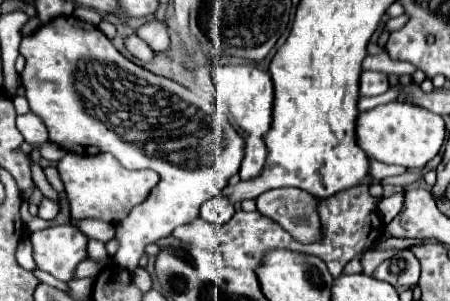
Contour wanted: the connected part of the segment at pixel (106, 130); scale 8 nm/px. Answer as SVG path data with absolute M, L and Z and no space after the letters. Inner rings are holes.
M57 17L41 25L33 35L25 37L19 53L27 61L21 73L21 83L25 87L29 107L45 123L49 141L83 155L107 151L127 169L153 169L161 175L159 185L145 199L145 203L133 207L131 213L117 225L115 239L119 243L119 251L113 261L121 269L133 273L145 245L171 235L175 227L200 217L201 205L219 195L227 187L229 179L239 173L245 155L245 137L235 131L227 117L183 85L159 77L125 59L95 25L87 25L75 17Z

